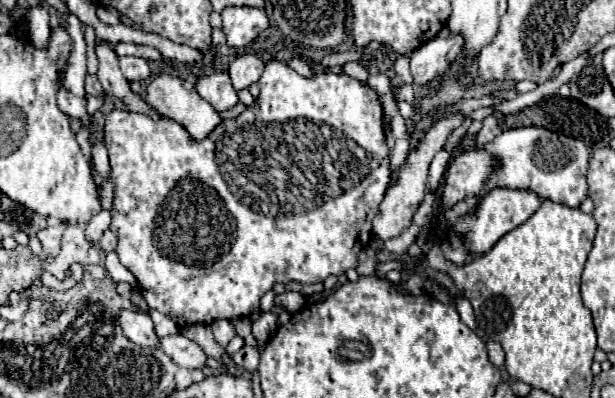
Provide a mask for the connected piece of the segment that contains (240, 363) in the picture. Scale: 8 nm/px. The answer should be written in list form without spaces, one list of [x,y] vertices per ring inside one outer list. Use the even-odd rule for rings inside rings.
[[[242,346],[242,350],[234,356],[234,364],[246,372],[254,372],[258,368],[260,352],[256,346]]]

